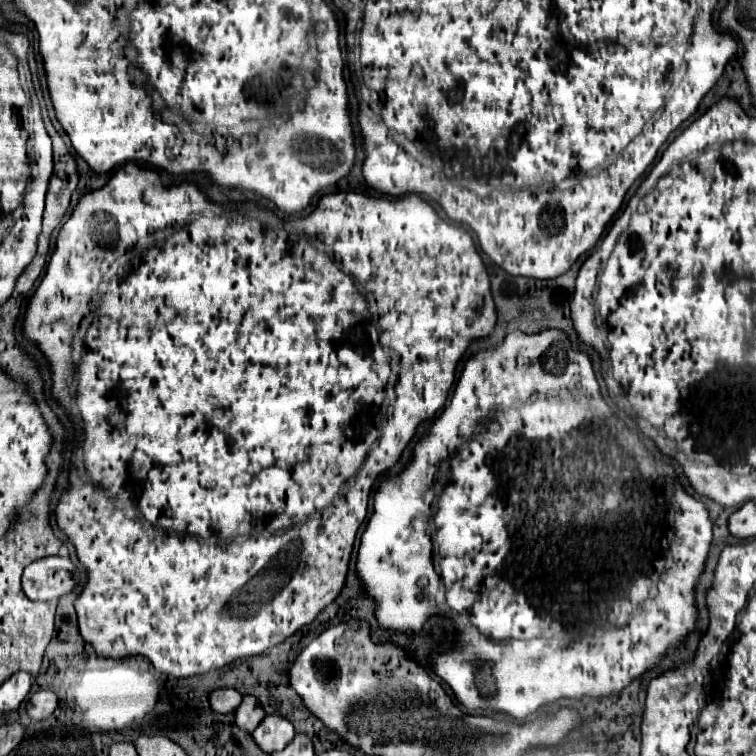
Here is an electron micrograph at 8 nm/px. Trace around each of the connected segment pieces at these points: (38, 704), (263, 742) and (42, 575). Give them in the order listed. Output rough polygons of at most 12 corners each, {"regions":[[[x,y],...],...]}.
{"regions":[[[52,690],[32,694],[26,704],[30,720],[48,718],[58,706]],[[272,714],[252,732],[266,754],[292,742],[294,726]],[[48,556],[22,574],[30,600],[58,600],[76,586],[70,558]]]}

